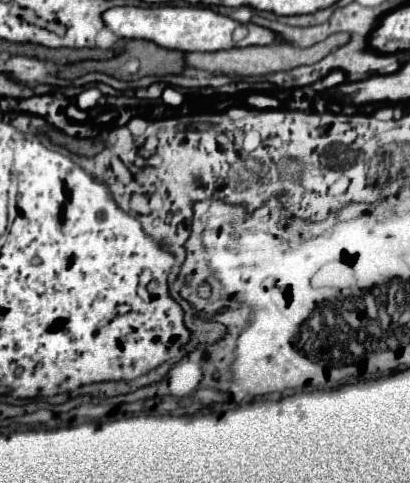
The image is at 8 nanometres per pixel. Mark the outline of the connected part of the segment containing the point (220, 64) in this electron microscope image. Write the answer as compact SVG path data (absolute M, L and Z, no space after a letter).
M335 33L327 37L321 43L315 43L311 47L293 47L291 43L273 43L265 47L245 47L245 49L229 49L229 51L215 51L215 53L187 53L187 65L195 69L207 69L207 71L221 71L225 75L269 75L277 71L289 71L293 67L309 65L309 63L319 63L329 55L329 51L335 51L337 47L349 43L349 35L345 33Z

